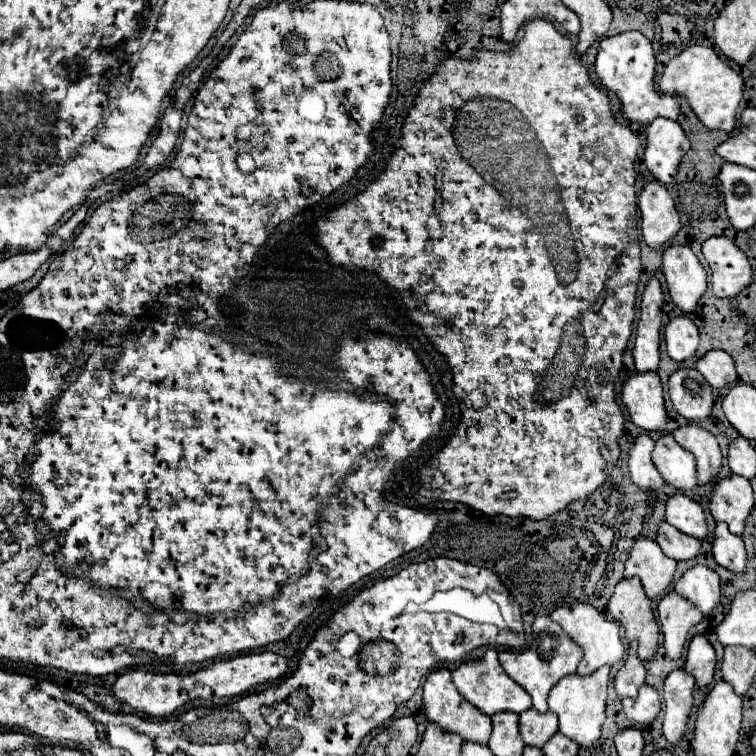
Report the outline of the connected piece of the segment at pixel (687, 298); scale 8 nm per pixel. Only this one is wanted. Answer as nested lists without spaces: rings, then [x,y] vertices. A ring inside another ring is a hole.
[[[675,244],[665,248],[665,252],[663,252],[663,274],[667,280],[671,300],[687,314],[695,312],[699,298],[707,290],[707,274],[705,274],[705,268],[699,264],[697,256],[693,254],[693,250],[689,246],[675,246]]]

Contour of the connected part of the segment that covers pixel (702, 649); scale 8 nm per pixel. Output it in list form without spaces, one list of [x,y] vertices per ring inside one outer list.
[[[695,634],[695,636],[691,638],[691,642],[689,642],[685,670],[695,676],[697,686],[707,686],[707,684],[711,684],[711,680],[713,680],[715,666],[717,666],[715,648],[711,646],[711,642],[709,642],[705,636]]]

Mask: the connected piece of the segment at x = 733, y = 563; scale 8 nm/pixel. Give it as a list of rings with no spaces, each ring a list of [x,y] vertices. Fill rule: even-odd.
[[[717,522],[713,532],[713,556],[719,566],[731,572],[743,572],[747,564],[747,554],[741,536],[727,530],[725,522]]]

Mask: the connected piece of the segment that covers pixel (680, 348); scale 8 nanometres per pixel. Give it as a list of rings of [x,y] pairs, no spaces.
[[[687,316],[671,318],[665,324],[665,348],[669,358],[675,362],[683,362],[691,358],[699,344],[699,330]]]

